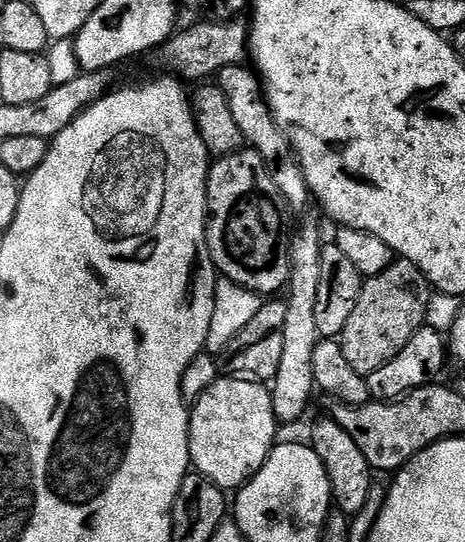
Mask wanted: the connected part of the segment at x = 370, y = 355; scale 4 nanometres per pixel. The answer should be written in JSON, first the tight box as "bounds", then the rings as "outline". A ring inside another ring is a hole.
{"bounds":[340,257,432,376],"outline":[[[401,257],[395,258],[386,269],[376,273],[371,279],[365,280],[356,301],[356,309],[352,309],[352,317],[348,317],[348,325],[344,325],[340,336],[348,365],[352,365],[356,373],[365,376],[376,373],[380,365],[388,365],[388,361],[392,361],[392,357],[396,357],[396,353],[400,353],[400,349],[404,349],[404,345],[408,345],[408,341],[412,341],[414,334],[424,326],[431,294],[432,288],[424,273],[420,273],[420,269],[412,265],[412,261]]]}

